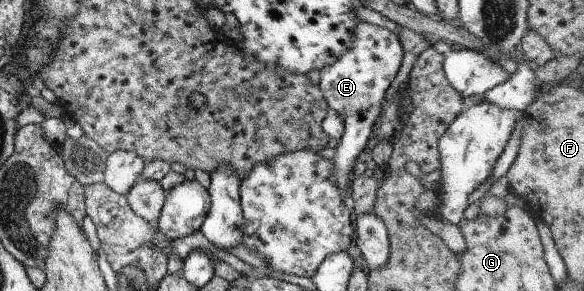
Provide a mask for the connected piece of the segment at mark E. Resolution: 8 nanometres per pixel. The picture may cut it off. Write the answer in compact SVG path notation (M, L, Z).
M360 22L355 29L357 38L353 46L344 55L320 71L319 87L330 110L338 113L345 124L345 131L341 142L337 146L336 155L331 158L335 164L335 179L341 188L343 199L346 196L348 178L352 174L352 167L356 158L368 144L372 130L383 111L384 94L390 88L390 82L396 76L402 62L402 43L398 35L390 29L378 25Z

